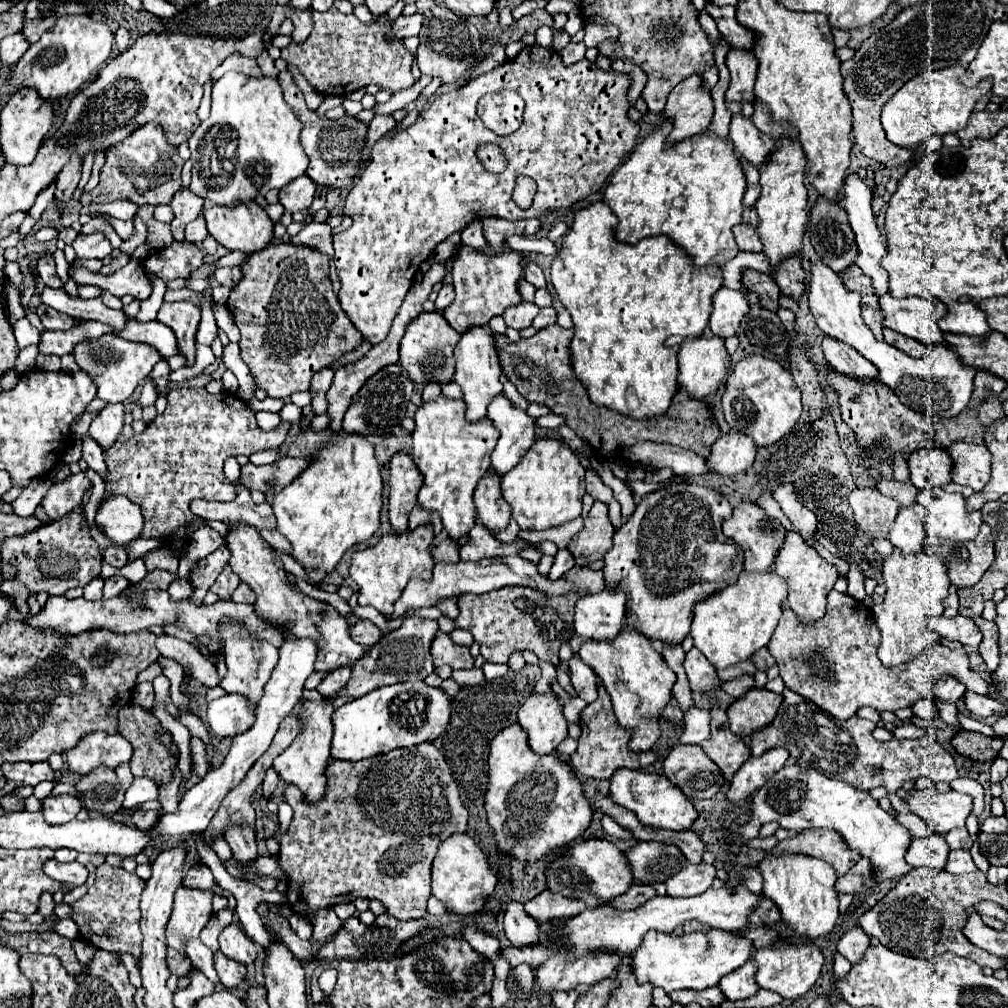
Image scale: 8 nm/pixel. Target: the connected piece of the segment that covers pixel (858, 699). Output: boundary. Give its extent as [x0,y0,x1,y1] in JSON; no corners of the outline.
[768,591,998,719]

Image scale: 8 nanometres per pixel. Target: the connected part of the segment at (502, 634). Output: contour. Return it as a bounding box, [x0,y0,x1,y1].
[456,587,580,663]

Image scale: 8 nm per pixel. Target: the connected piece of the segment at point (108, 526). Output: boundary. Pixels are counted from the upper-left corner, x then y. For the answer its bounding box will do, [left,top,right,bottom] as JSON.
[94,495,144,551]

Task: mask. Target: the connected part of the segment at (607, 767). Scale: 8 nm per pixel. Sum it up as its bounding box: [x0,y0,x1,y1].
[570,679,658,779]

